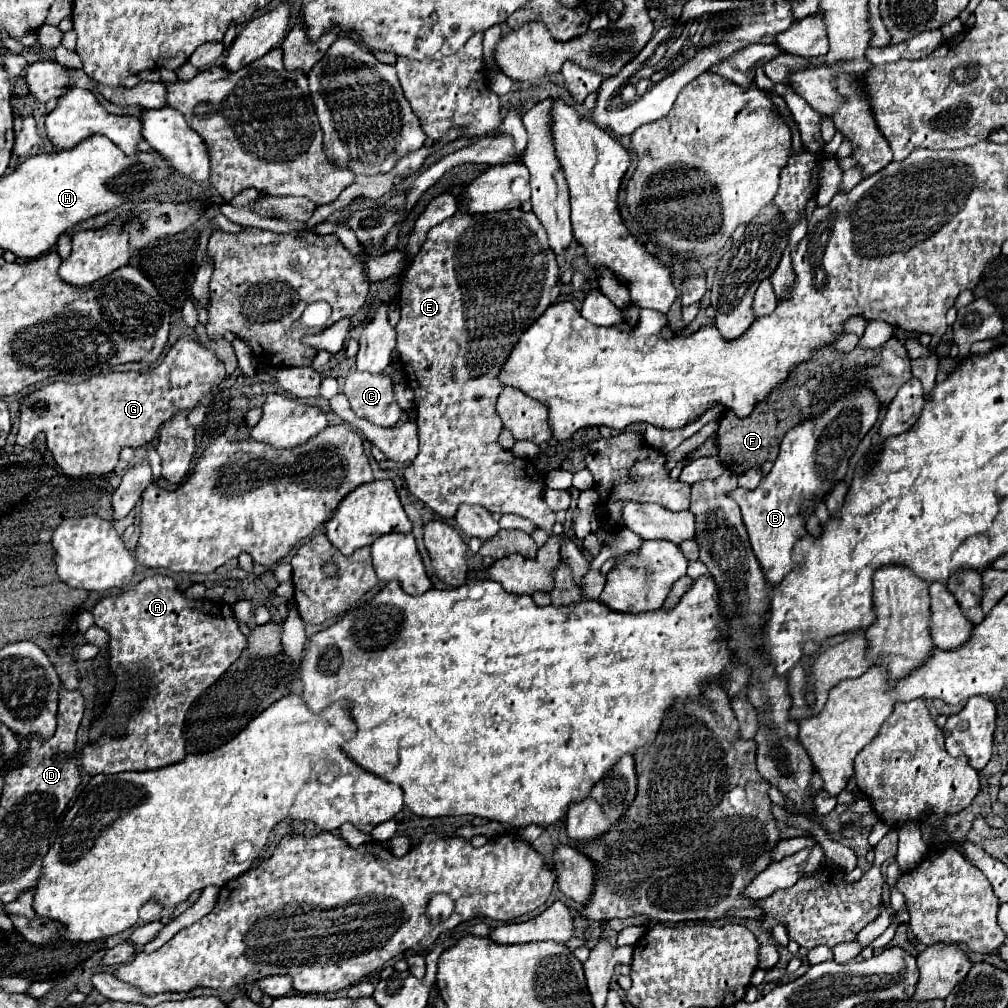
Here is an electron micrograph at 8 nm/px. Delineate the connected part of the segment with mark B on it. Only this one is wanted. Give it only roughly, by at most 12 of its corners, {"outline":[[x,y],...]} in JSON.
{"outline":[[859,384],[791,428],[735,502],[767,582],[879,414]]}

